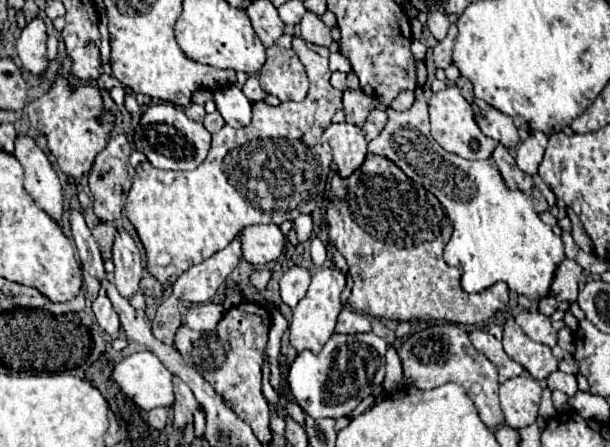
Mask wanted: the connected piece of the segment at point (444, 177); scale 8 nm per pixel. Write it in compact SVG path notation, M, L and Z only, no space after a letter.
M416 86L414 96L416 100L406 112L384 108L388 124L380 136L368 144L368 150L394 162L408 178L422 184L446 208L454 232L444 248L444 260L450 266L462 268L464 292L482 292L502 280L512 292L530 300L548 296L554 270L564 258L562 238L538 218L530 196L506 186L492 158L470 162L440 148L430 134L428 102L420 86Z

